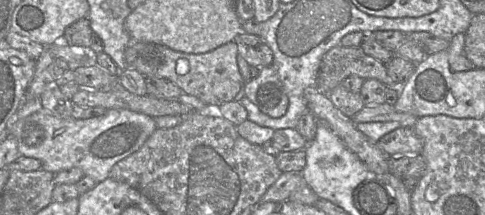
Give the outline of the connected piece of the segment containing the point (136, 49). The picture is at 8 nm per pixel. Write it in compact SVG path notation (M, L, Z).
M130 41L125 50L127 67L137 70L143 76L155 76L174 82L181 90L195 96L206 105L220 107L233 101L243 86L243 78L237 63L238 44L228 42L209 52L192 54L175 51L165 45Z

